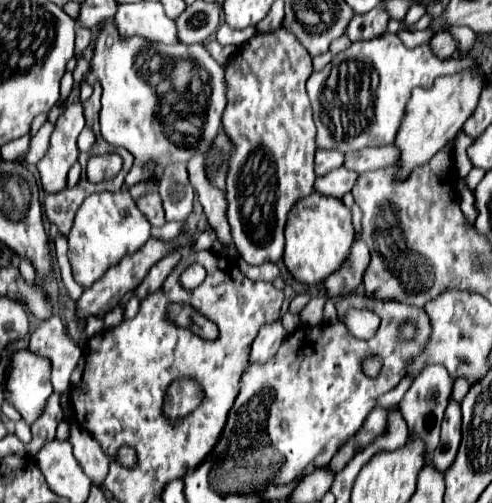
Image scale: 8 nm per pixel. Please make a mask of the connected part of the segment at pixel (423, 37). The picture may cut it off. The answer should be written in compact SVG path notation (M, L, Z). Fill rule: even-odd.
M399 29L397 31L397 37L407 45L407 47L417 47L421 43L429 43L431 39L431 31L425 29L425 31L407 31L407 29Z

